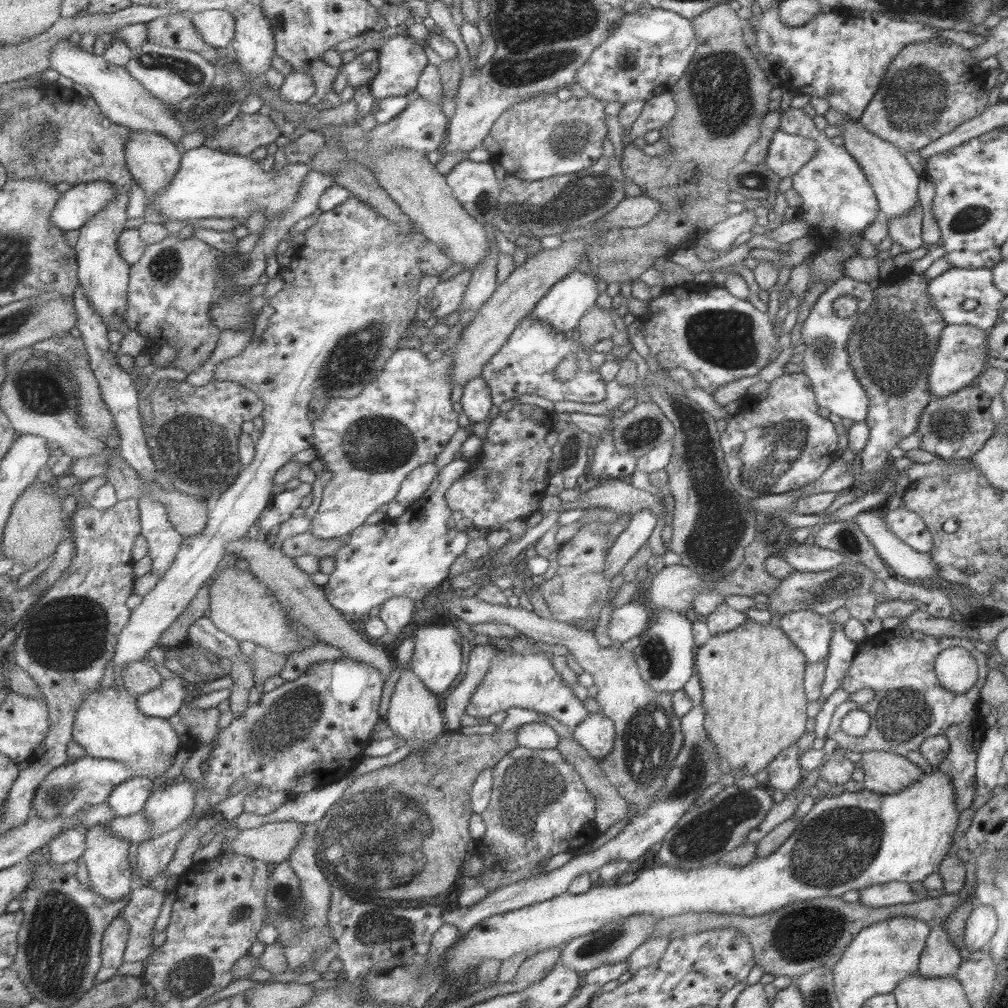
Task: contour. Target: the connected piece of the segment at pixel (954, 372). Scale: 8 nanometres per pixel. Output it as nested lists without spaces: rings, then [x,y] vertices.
[[[950,324],[942,330],[940,339],[928,367],[928,388],[932,399],[942,398],[948,394],[975,384],[977,378],[987,366],[987,334],[988,332],[971,326],[972,324]]]

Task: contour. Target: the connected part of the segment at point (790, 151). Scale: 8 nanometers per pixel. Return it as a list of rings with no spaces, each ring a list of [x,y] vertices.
[[[776,130],[770,140],[766,163],[782,179],[796,175],[816,154],[816,141]]]

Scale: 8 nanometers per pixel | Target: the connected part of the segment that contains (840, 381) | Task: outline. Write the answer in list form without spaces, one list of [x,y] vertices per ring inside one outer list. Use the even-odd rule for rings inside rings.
[[[844,276],[834,285],[825,288],[814,303],[807,319],[803,323],[800,344],[794,347],[793,355],[803,354],[803,373],[812,382],[812,390],[816,394],[816,402],[820,407],[828,408],[832,414],[841,418],[850,418],[854,422],[867,419],[869,411],[869,396],[856,378],[854,369],[850,367],[850,354],[847,350],[854,325],[860,315],[864,315],[871,301],[869,284]],[[852,295],[858,298],[858,310],[848,318],[840,318],[833,309],[833,302],[839,296]]]

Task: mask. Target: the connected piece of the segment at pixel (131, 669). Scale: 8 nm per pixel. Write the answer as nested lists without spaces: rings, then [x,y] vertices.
[[[136,660],[132,662],[123,673],[128,691],[136,695],[147,694],[157,690],[164,685],[164,676],[160,670],[156,670],[154,664],[147,660]]]

